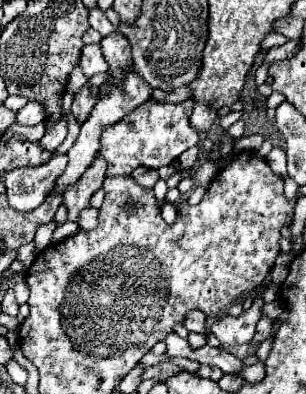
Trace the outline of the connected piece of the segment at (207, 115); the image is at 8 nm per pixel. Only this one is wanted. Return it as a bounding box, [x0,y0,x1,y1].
[190,102,216,130]

